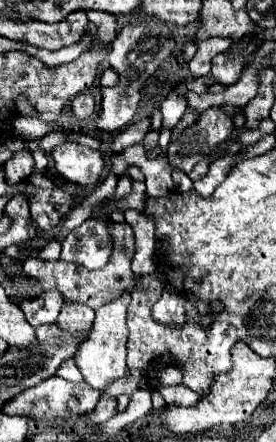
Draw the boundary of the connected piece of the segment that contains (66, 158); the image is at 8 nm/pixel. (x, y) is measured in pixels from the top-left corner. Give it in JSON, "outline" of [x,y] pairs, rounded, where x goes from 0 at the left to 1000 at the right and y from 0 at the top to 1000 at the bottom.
{"outline":[[[225,321],[181,344],[181,357],[196,367],[196,385],[225,403],[290,421],[348,416],[377,385],[377,362],[362,344],[283,321]]]}

